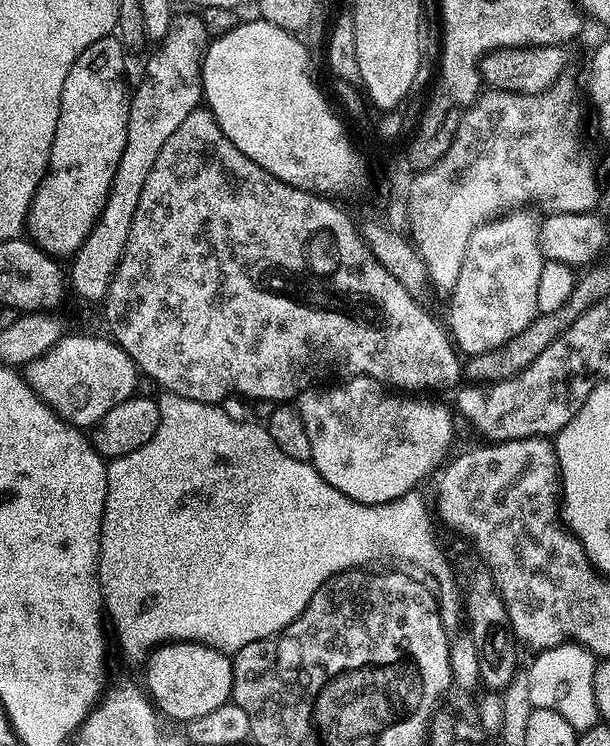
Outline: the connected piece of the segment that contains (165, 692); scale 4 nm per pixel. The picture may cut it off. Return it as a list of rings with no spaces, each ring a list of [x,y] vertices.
[[[169,642],[153,648],[143,672],[143,683],[153,705],[172,720],[187,722],[202,718],[202,714],[210,714],[210,710],[229,703],[232,695],[231,659],[205,644]]]

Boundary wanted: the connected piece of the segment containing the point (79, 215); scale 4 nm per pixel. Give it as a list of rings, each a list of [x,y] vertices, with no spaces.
[[[115,35],[103,36],[77,54],[74,66],[70,66],[70,74],[66,74],[66,82],[62,86],[58,126],[50,146],[48,170],[34,194],[26,225],[32,243],[57,258],[71,257],[82,242],[86,242],[110,194],[110,182],[114,182],[114,170],[118,170],[118,158],[122,158],[122,150],[126,146],[130,88],[124,85],[124,55],[126,49]]]

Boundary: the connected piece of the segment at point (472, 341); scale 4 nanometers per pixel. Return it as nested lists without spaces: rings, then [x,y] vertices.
[[[512,210],[500,214],[485,224],[479,224],[470,234],[468,244],[464,248],[464,256],[460,260],[458,286],[454,286],[454,294],[450,298],[452,304],[452,324],[460,331],[458,348],[465,357],[471,358],[486,350],[494,350],[502,346],[514,334],[526,330],[526,326],[535,320],[538,313],[538,277],[542,274],[544,252],[540,249],[541,221],[532,217],[528,210]]]

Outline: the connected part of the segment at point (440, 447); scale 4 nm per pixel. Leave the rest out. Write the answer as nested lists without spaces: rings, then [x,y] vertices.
[[[354,376],[345,379],[337,388],[328,388],[324,393],[320,393],[318,389],[319,387],[313,386],[300,393],[298,397],[302,422],[306,426],[306,435],[310,437],[310,454],[312,455],[310,463],[318,470],[318,474],[322,474],[322,478],[326,478],[326,482],[330,482],[330,486],[334,486],[334,490],[346,494],[360,504],[385,504],[391,500],[401,500],[406,493],[420,486],[416,484],[422,483],[432,471],[435,473],[445,463],[449,453],[453,451],[453,449],[451,450],[452,435],[456,432],[456,424],[452,421],[452,416],[444,404],[435,404],[432,400],[420,400],[424,398],[417,398],[412,394],[389,394],[385,385],[379,384],[373,376]]]

